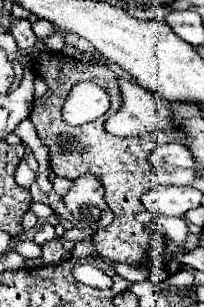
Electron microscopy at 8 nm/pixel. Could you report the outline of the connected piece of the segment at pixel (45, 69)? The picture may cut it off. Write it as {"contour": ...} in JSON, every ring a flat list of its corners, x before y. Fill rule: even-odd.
{"contour":[[49,52,49,54,43,54,37,58,37,76,45,78,49,90,43,98,33,102,33,110,31,110,29,118,35,126,41,142,51,152,51,170,57,176,65,176,65,178,73,178,73,180,79,178,81,174,93,174,95,178,99,178,99,182,105,188,105,202,109,204,109,208,115,214,113,222,107,228,101,228,93,236,95,252,101,256,107,256,111,260,117,260,117,262,151,268,151,260,149,260,151,230,149,230,149,226,141,224,135,216,145,210,139,194,147,192,151,188,151,176,157,170,147,160,149,152,157,146,155,138,149,133,142,135,141,138,119,138,105,130,105,120,121,108,121,92,119,92,119,84,117,84,117,74,113,70,109,70,107,66,77,64,69,56],[79,80,91,80,91,82,103,86,103,90,111,96,111,108,105,116,97,118,95,122,75,128,75,126,67,126,67,122,61,116,61,108,63,108,63,102,69,96,71,88]]}

